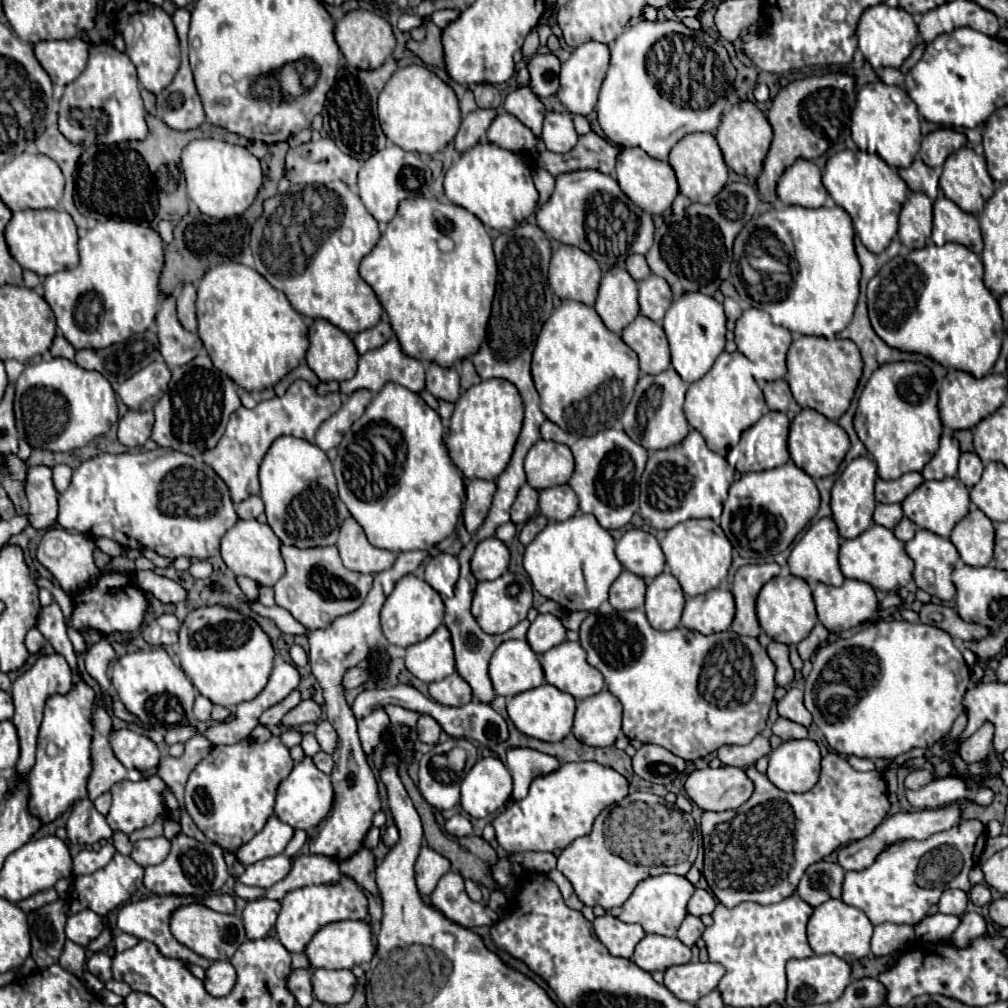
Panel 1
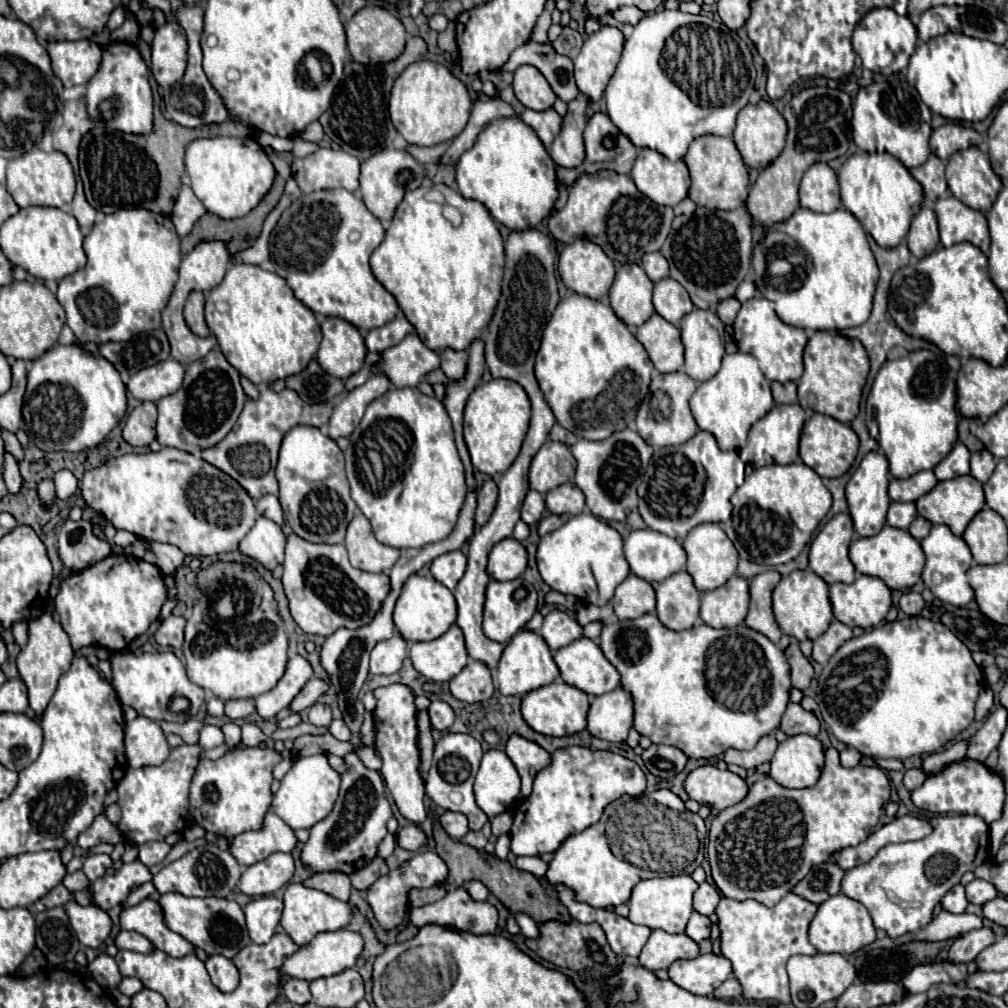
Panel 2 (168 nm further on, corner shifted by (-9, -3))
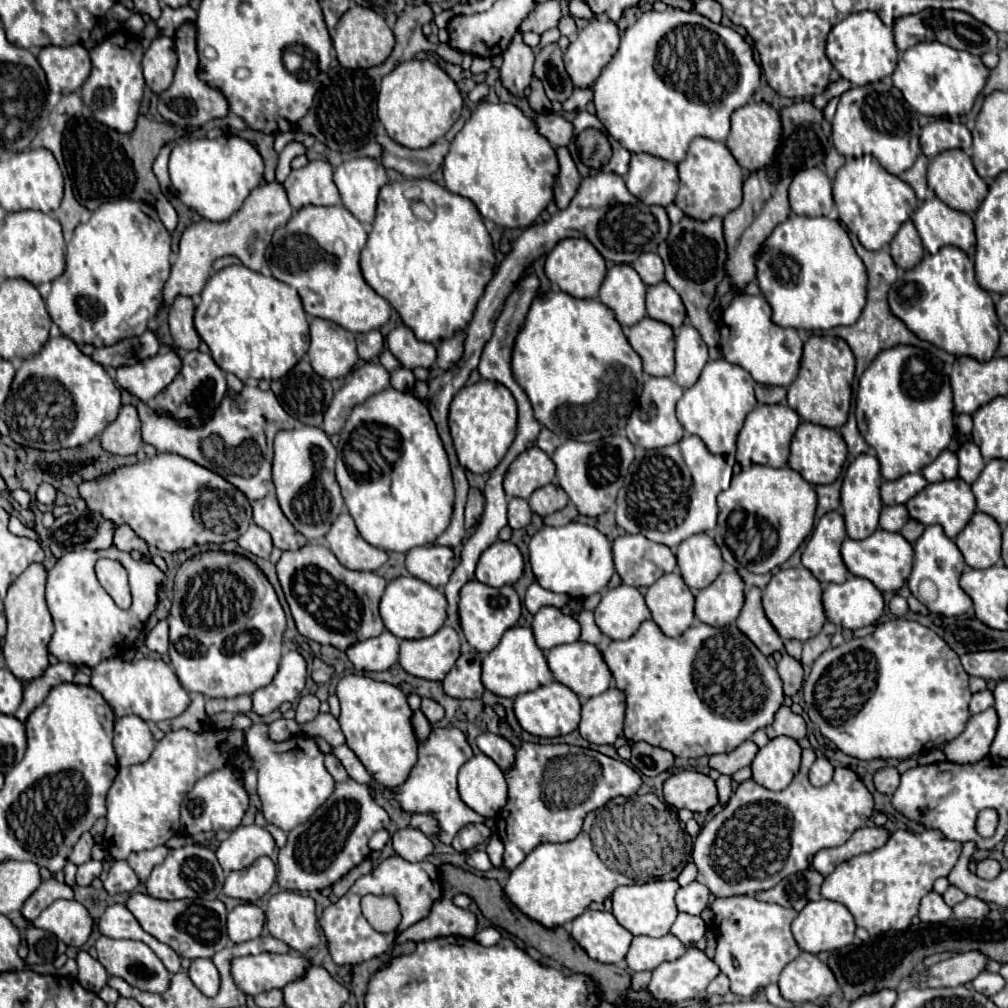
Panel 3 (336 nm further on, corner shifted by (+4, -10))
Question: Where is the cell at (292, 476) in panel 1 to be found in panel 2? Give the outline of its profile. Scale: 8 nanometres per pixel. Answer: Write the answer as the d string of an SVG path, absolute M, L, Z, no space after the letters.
M294 426L286 432L276 478L280 484L280 504L288 526L308 542L340 544L346 534L344 502L336 492L336 484L344 478L344 454L338 444L314 426Z

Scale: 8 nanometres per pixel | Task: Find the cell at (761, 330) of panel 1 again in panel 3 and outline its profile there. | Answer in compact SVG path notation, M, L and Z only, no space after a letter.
M739 295L739 297L735 297L733 303L723 311L719 329L721 329L721 351L723 351L725 359L735 363L735 365L741 365L745 371L751 373L751 377L757 383L781 385L781 387L789 387L793 383L793 379L797 377L797 371L799 371L803 341L799 339L795 329L785 329L785 327L779 327L771 321L771 307L763 299L763 295L755 295L755 297L753 295Z

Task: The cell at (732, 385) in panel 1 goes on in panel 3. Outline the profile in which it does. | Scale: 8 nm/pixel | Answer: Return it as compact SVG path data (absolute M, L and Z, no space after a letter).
M725 359L707 361L699 381L685 389L683 397L677 403L677 419L689 431L691 435L697 435L703 439L705 447L713 455L733 455L735 453L735 437L739 435L739 429L743 427L743 421L751 409L755 409L757 399L753 393L755 381L751 375Z

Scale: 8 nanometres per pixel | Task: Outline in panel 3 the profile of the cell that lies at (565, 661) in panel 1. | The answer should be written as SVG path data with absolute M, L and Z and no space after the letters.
M575 641L547 651L549 669L561 685L569 687L577 697L589 699L609 689L611 673L595 645Z

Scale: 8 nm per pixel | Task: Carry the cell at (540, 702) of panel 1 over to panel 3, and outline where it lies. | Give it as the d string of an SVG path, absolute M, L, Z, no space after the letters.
M553 681L551 685L543 685L535 691L523 693L515 697L515 717L519 721L519 725L537 737L559 737L559 735L567 735L571 731L577 729L579 719L581 719L581 705L579 705L579 697L565 685Z

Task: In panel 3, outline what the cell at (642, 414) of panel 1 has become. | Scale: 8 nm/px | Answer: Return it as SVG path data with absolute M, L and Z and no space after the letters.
M649 377L643 385L643 393L639 397L639 409L631 413L627 421L627 437L633 445L641 445L643 449L659 449L673 443L679 443L685 435L685 429L675 417L675 403L681 399L683 389L671 377Z

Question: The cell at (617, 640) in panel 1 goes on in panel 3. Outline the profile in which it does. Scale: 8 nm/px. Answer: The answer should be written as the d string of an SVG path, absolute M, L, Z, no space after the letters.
M643 621L635 635L611 641L601 653L611 669L617 689L627 697L625 737L633 743L645 741L667 749L681 759L731 753L743 741L749 741L757 729L771 725L777 709L783 705L783 689L777 669L769 665L767 657L737 629L735 623L723 629L699 623L689 627L681 637L665 637L653 621Z

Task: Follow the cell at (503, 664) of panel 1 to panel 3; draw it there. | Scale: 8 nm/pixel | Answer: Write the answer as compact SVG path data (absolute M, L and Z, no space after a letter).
M511 627L501 637L499 645L489 651L483 659L483 685L487 691L499 695L499 697L517 697L527 691L535 691L537 687L553 683L553 675L547 667L547 661L543 657L543 651L535 645L533 631L529 627Z

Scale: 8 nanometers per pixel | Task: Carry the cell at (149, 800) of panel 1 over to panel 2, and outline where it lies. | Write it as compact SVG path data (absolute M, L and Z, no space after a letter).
M182 744L172 748L168 760L160 766L142 766L128 768L124 778L118 782L118 806L122 818L118 830L124 840L134 842L136 846L152 840L164 840L168 834L182 832L188 820L188 788L194 776L194 770L200 762L202 748L200 744Z

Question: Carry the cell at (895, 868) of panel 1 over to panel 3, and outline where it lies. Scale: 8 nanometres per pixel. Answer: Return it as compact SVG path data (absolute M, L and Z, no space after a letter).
M925 829L923 833L893 831L887 845L857 855L841 863L821 885L821 895L843 903L855 917L857 927L867 929L869 935L887 931L903 931L919 911L919 901L933 889L939 877L947 877L961 855L959 841L947 841L939 829Z

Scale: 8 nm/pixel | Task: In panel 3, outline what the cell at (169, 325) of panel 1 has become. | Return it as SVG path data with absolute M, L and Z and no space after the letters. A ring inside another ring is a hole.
M273 181L273 183L259 185L245 199L245 205L229 221L215 223L215 221L203 219L203 221L191 225L181 237L181 249L179 249L177 261L171 267L171 275L169 275L165 289L163 289L163 303L171 305L175 301L175 297L179 297L179 295L187 295L187 297L199 295L205 281L211 275L213 261L219 257L235 255L243 261L245 267L259 271L265 261L265 249L271 243L273 231L279 225L285 225L291 215L293 215L293 209L287 201L283 185ZM257 243L259 243L259 251L257 251Z

